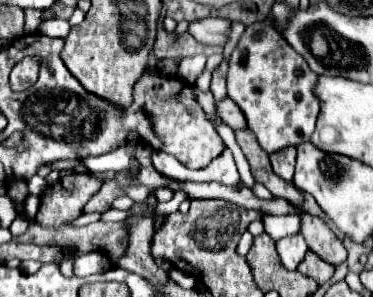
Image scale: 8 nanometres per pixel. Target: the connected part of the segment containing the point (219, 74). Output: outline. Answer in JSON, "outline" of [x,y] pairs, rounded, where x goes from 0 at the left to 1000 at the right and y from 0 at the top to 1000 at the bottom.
{"outline":[[[598,202],[587,215],[587,229],[571,242],[571,269],[566,269],[566,310],[576,323],[582,343],[609,330],[609,283],[603,283],[603,256],[609,256],[609,209]]]}

